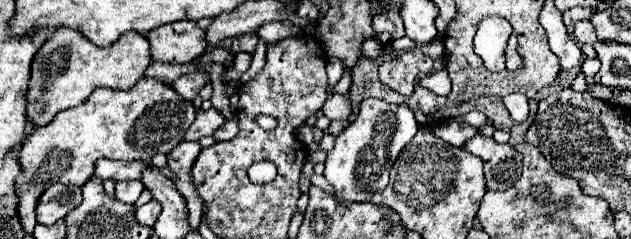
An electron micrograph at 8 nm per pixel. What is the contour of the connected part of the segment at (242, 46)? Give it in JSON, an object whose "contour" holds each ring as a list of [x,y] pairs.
{"contour":[[[241,34],[239,38],[235,38],[235,40],[233,40],[231,48],[233,48],[233,52],[235,52],[235,54],[237,54],[237,52],[249,52],[249,54],[253,54],[253,50],[255,50],[257,42],[259,42],[257,34]]]}

